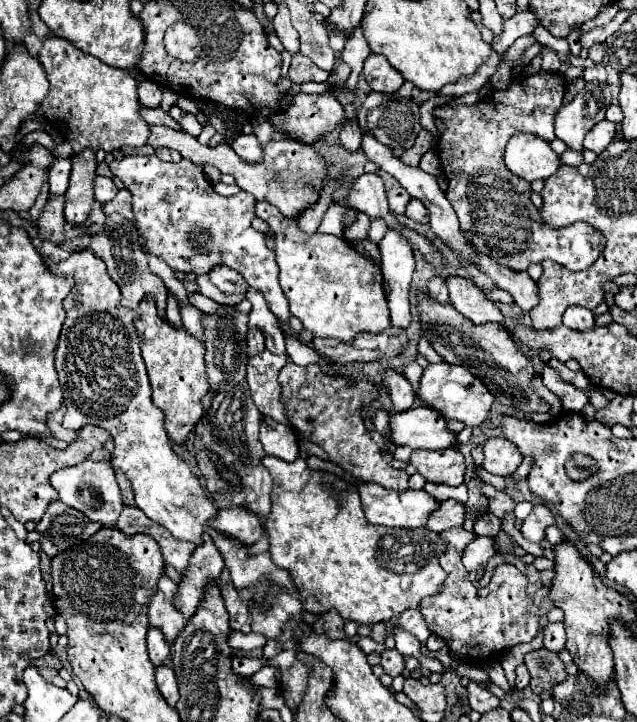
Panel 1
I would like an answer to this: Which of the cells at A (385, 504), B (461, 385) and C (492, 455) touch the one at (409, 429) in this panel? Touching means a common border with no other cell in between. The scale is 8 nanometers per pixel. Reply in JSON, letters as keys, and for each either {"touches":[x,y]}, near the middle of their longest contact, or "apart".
{"A":"apart","B":{"touches":[433,408]},"C":"apart"}

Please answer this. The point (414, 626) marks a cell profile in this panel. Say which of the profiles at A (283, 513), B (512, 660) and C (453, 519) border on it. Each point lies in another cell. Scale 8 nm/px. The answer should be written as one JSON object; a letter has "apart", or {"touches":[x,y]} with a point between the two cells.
{"A":{"touches":[406,610]},"B":"apart","C":"apart"}

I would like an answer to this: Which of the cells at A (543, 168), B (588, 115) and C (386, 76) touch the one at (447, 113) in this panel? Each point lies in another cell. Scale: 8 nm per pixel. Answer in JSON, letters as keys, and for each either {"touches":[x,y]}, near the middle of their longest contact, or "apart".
{"A":{"touches":[504,152]},"B":{"touches":[553,120]},"C":"apart"}

